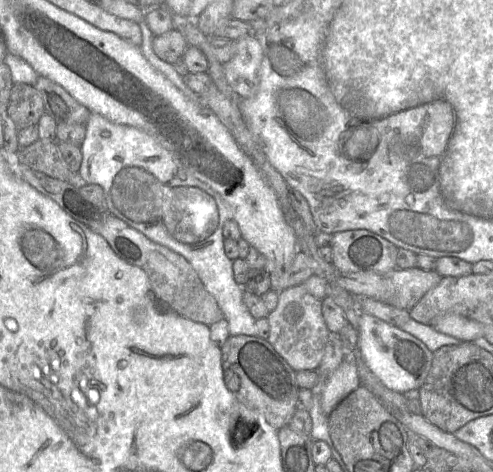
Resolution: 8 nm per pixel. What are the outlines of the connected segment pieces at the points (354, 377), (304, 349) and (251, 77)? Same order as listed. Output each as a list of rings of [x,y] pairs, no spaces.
[[[344,360],[327,378],[321,396],[321,408],[328,417],[333,409],[361,385],[357,366]]]
[[[304,285],[288,287],[279,293],[278,304],[267,316],[270,324],[270,334],[267,340],[292,367],[293,370],[316,370],[324,356],[325,346],[329,339],[329,329],[322,315],[322,302],[310,294]]]
[[[249,32],[237,39],[235,54],[224,64],[224,72],[241,98],[252,97],[257,92],[262,59],[263,49],[255,35]]]

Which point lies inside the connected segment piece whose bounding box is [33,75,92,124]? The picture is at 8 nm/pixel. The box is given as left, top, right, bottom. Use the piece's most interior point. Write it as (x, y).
(58, 102)

